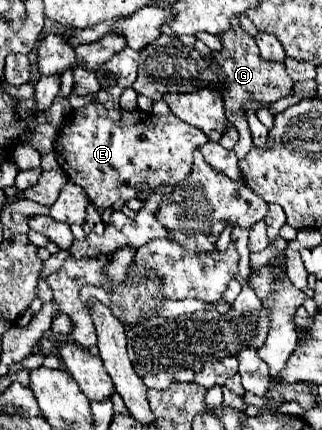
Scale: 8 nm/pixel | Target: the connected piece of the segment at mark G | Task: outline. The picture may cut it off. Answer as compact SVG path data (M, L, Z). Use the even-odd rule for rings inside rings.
M238 17L232 19L232 33L224 33L222 35L222 101L224 101L224 111L226 117L230 119L232 125L238 127L238 143L234 145L234 153L238 159L244 159L250 151L252 145L252 137L250 137L250 129L246 123L246 115L244 109L240 105L256 99L262 103L272 103L274 99L284 99L294 95L294 81L288 77L284 63L274 63L274 61L266 61L260 57L258 45L254 41L254 37L250 37L238 23Z

